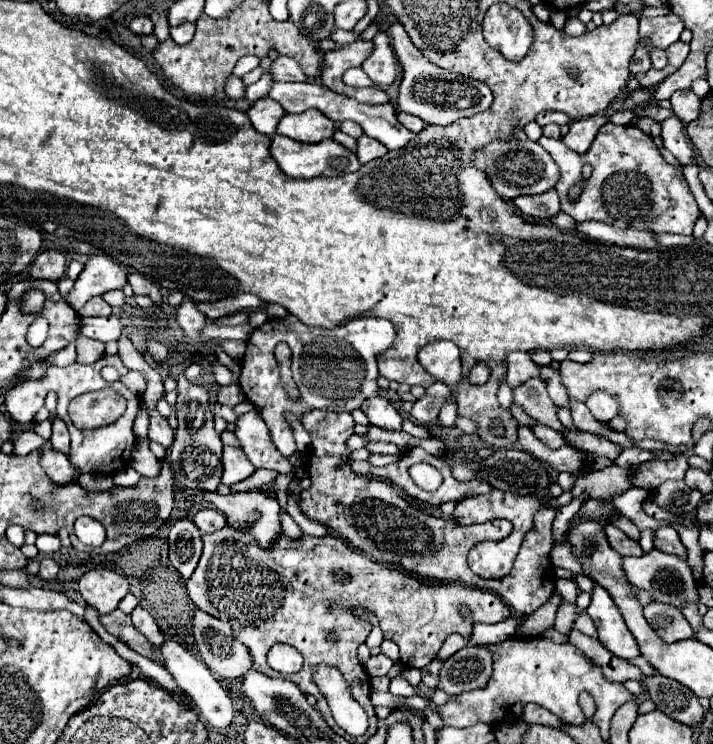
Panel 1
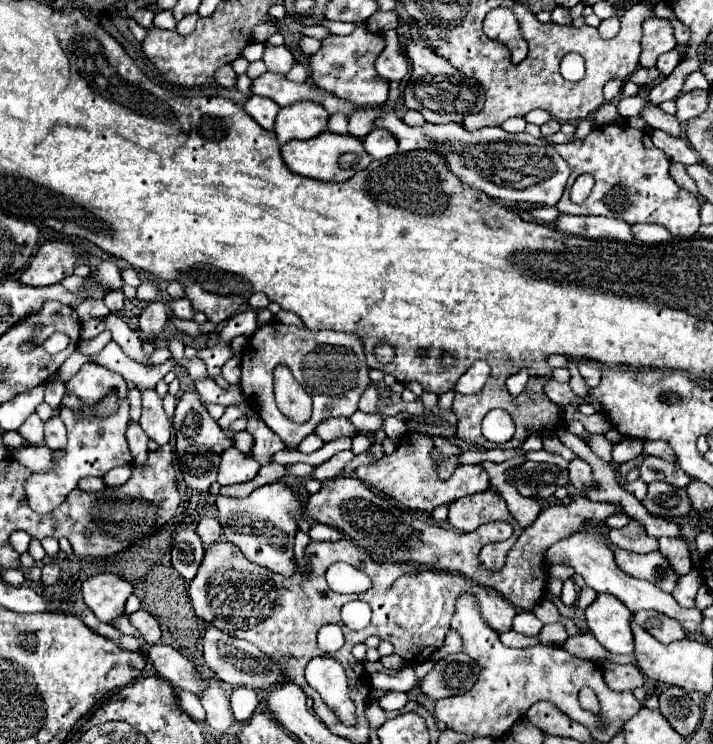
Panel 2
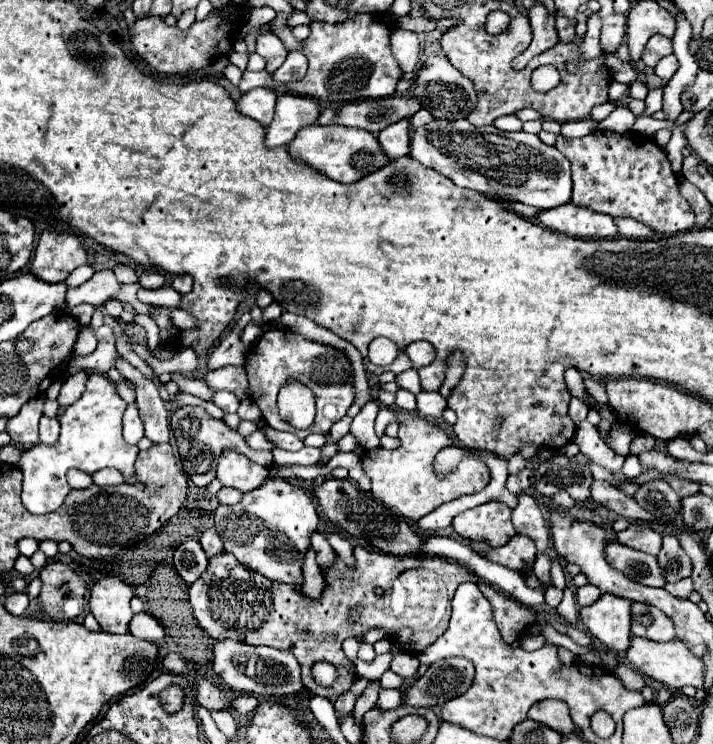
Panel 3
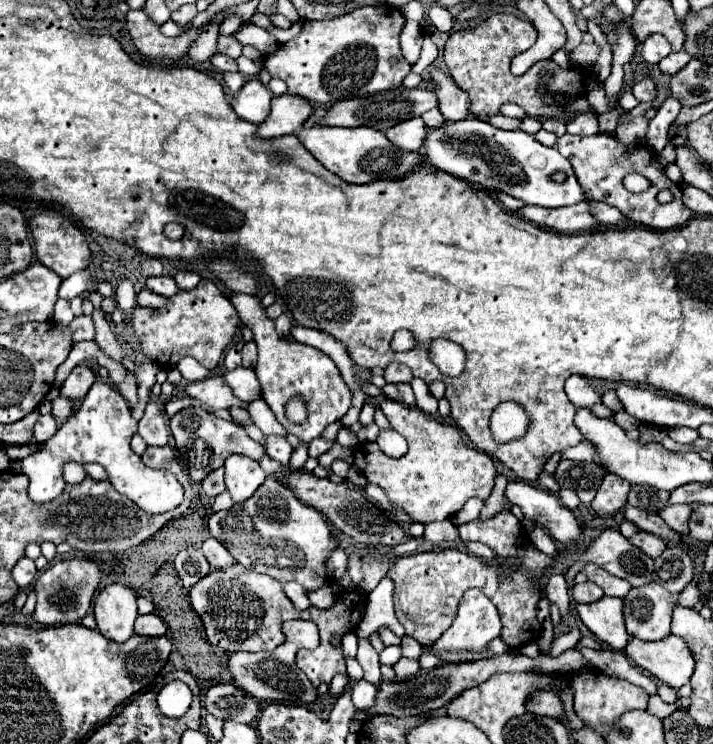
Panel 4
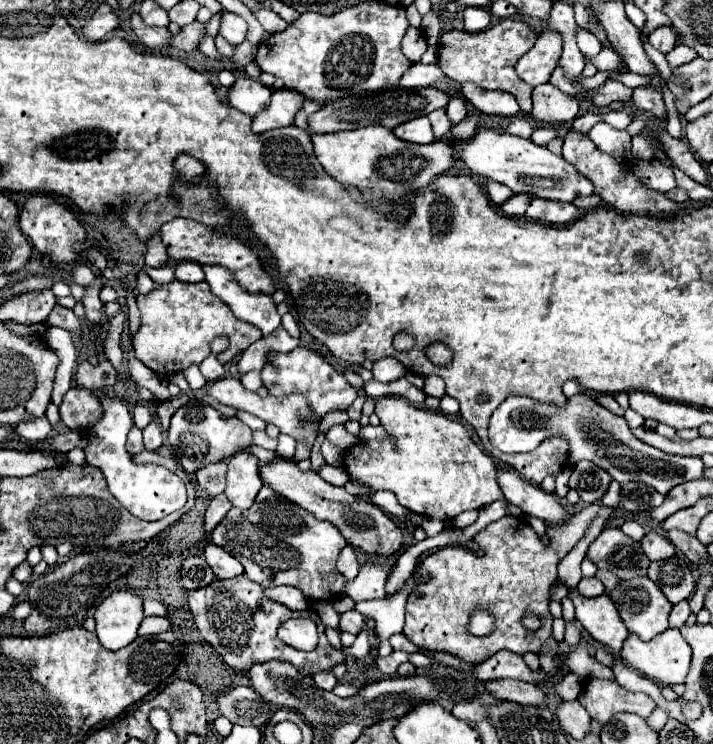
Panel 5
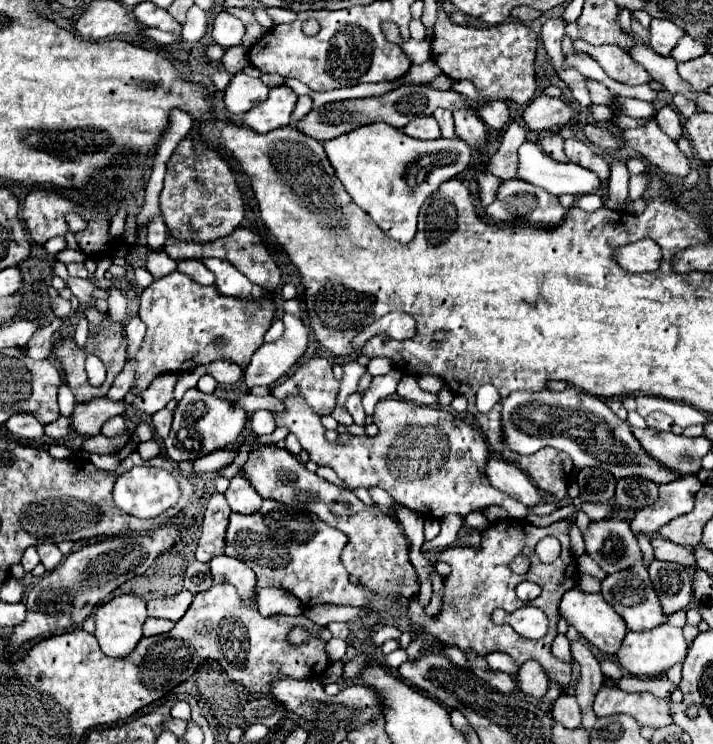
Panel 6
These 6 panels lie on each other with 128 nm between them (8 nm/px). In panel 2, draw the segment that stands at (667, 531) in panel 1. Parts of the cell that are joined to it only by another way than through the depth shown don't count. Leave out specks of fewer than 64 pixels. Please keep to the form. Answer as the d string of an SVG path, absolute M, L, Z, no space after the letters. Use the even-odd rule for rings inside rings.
M660 538L658 550L662 552L662 556L672 564L672 568L678 574L688 574L692 570L690 552L688 552L688 546L682 538Z

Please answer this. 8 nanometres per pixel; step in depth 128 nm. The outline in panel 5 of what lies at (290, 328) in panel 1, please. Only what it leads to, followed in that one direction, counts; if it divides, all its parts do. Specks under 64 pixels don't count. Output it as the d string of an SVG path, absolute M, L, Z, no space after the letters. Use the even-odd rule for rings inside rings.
M204 266L204 274L214 296L226 302L238 320L254 324L262 336L270 336L278 328L276 304L270 296L246 292L232 280L232 274L220 266ZM294 348L292 352L266 352L266 364L262 368L262 382L268 388L268 394L274 398L282 398L288 394L302 394L308 400L308 406L316 420L322 420L328 412L348 410L348 406L358 398L356 388L352 388L346 378L334 370L318 352L310 348Z

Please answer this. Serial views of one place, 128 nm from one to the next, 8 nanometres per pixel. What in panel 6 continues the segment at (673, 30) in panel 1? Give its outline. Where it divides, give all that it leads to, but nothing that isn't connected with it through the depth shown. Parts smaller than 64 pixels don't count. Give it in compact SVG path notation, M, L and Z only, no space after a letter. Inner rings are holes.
M654 18L650 24L650 46L660 56L668 56L682 36L684 36L684 30L672 24L670 20Z

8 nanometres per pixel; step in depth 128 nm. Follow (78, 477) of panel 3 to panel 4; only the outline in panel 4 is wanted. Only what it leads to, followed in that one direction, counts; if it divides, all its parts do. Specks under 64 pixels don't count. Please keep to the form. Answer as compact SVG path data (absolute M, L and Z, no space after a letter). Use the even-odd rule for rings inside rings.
M66 464L64 466L64 480L66 480L66 484L80 484L84 478L86 478L88 474L86 474L86 470L84 470L84 466L82 464Z

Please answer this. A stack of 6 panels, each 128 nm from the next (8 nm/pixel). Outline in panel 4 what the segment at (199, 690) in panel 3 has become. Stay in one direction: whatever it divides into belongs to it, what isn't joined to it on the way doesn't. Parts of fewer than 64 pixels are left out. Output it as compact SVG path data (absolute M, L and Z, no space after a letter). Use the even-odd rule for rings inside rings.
M218 684L206 690L202 696L208 714L220 720L236 720L250 724L260 716L260 704L250 694L242 692L234 684Z

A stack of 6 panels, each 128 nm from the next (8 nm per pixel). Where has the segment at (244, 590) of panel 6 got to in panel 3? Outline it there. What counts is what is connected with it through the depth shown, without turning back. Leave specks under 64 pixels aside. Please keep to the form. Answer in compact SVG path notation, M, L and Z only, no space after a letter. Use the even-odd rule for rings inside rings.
M206 528L206 530L204 530L204 534L200 536L200 544L202 544L202 548L206 550L208 556L216 556L216 554L220 554L220 550L222 550L222 540L220 540L220 536L216 534L214 528Z

